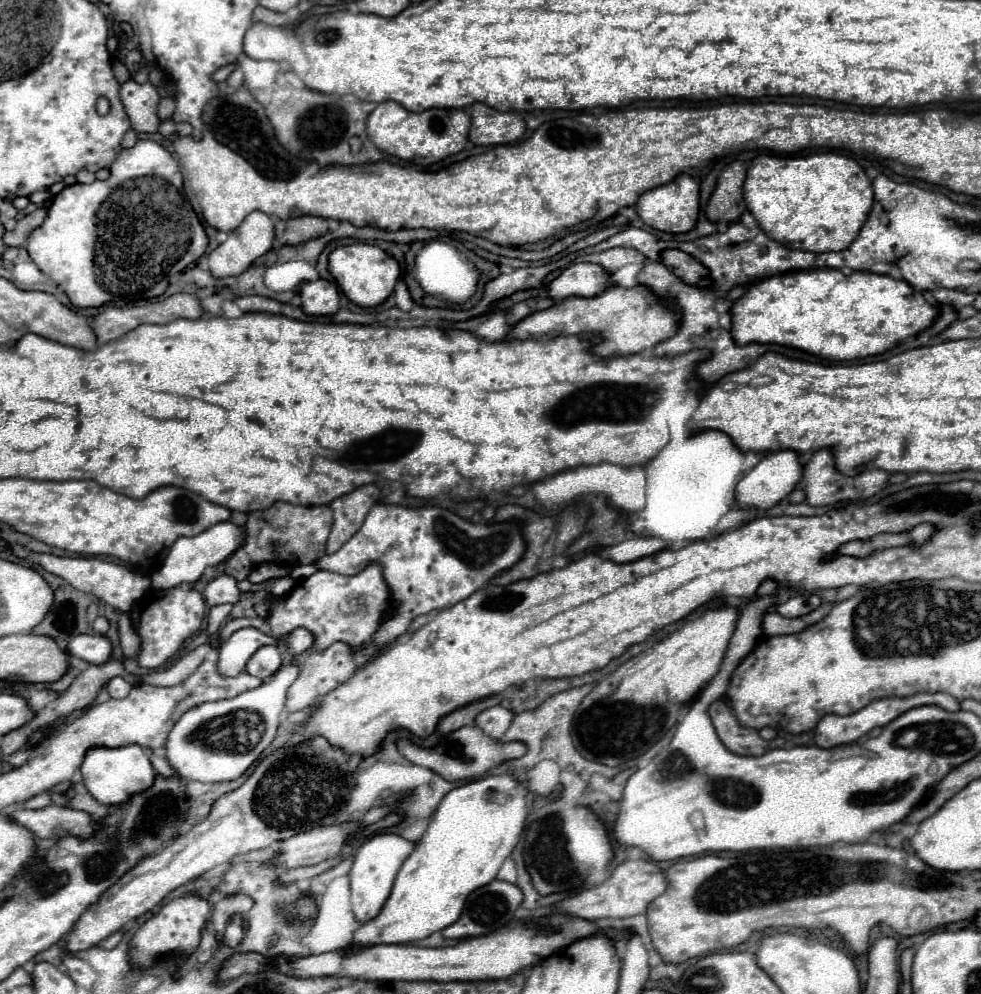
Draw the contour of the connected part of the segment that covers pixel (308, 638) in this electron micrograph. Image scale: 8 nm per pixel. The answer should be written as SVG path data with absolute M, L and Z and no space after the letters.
M298 628L298 630L294 630L288 638L284 638L284 642L288 644L288 646L286 646L288 654L294 656L294 654L300 654L300 652L306 652L308 648L312 648L314 636L312 636L308 630Z

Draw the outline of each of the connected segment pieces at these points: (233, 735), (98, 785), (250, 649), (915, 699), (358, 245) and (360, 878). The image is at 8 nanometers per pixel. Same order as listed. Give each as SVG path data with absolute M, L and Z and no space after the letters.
M286 664L278 670L276 678L266 680L254 690L242 692L230 700L206 702L182 714L166 742L166 758L176 774L184 780L198 782L228 782L240 778L274 740L286 704L286 690L298 674L298 666Z
M128 744L128 746L118 746L118 748L94 746L94 748L86 750L80 772L82 772L82 782L84 782L86 790L98 802L108 804L108 806L116 806L116 804L126 802L132 794L150 788L156 778L148 756L144 754L142 746L138 746L138 744Z
M256 628L236 630L218 650L218 672L222 676L238 676L248 658L264 644L278 644L278 640Z
M922 692L922 694L914 694L914 696L906 696L906 698L880 698L880 700L872 700L868 706L864 706L862 710L850 714L850 716L838 716L838 714L826 714L816 730L814 730L814 742L816 746L820 748L834 748L834 746L840 746L840 744L850 744L850 742L856 742L858 738L862 738L866 732L870 732L872 728L876 726L886 726L888 722L892 722L894 718L898 718L900 714L904 714L906 710L910 708L916 708L916 706L924 706L924 704L936 704L944 710L950 710L950 712L956 712L960 710L960 702L956 698L952 698L950 694L946 692L938 692L938 694L928 694L928 692Z
M354 242L336 248L330 258L328 258L328 270L334 276L337 285L342 288L342 292L358 306L378 306L382 304L394 290L394 284L400 276L400 266L398 262L386 254L382 248L366 242Z
M374 834L372 838L368 838L352 864L350 870L350 890L352 890L352 912L360 922L368 922L372 918L376 918L386 902L386 898L390 896L394 878L400 870L400 866L404 864L404 860L412 854L416 842L410 842L398 834Z

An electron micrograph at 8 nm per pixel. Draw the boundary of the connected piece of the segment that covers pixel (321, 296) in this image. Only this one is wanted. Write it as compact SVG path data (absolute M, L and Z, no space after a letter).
M318 278L314 282L304 282L300 286L300 298L302 298L302 310L314 316L336 314L340 308L338 286L324 278Z

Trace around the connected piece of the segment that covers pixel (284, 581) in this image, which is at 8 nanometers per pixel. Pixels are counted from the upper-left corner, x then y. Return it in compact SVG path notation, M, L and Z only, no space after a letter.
M278 578L278 580L274 580L270 594L272 596L284 596L292 586L294 586L294 580L292 578Z

